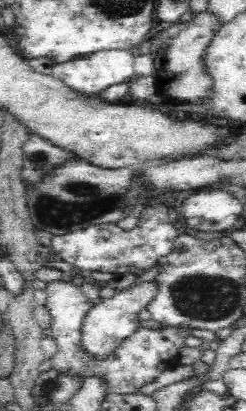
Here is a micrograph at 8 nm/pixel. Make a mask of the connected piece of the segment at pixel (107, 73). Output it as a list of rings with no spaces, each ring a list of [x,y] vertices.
[[[130,49],[100,50],[52,65],[51,76],[60,79],[68,88],[80,93],[80,95],[97,96],[100,91],[108,89],[110,85],[130,82],[136,77],[134,72],[135,56],[135,51]]]

